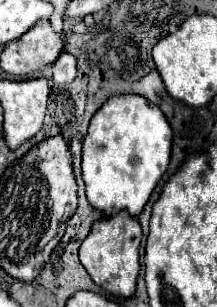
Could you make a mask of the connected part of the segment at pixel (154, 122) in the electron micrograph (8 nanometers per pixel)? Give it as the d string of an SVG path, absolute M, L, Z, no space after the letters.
M120 95L110 97L92 117L88 135L82 141L82 177L86 183L86 197L94 209L100 209L102 215L114 217L120 211L128 211L132 217L138 217L154 193L158 181L166 175L172 153L172 129L164 113L150 105L148 99L140 95Z

